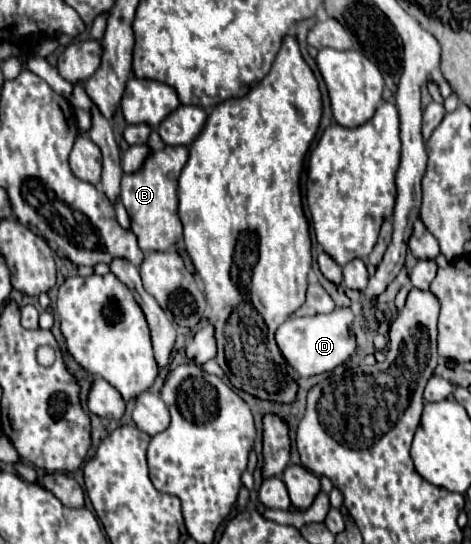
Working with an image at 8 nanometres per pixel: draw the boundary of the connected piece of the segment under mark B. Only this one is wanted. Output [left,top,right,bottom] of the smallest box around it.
[120,145,188,253]

